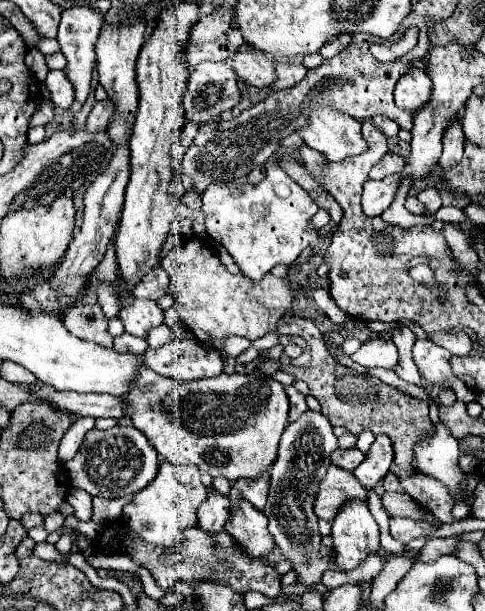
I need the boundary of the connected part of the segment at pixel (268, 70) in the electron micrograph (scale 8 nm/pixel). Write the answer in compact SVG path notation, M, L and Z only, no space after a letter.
M248 44L240 46L240 52L232 56L232 64L236 76L250 86L264 88L276 80L274 60L270 56L264 56L264 52L256 52L256 48L248 48Z

